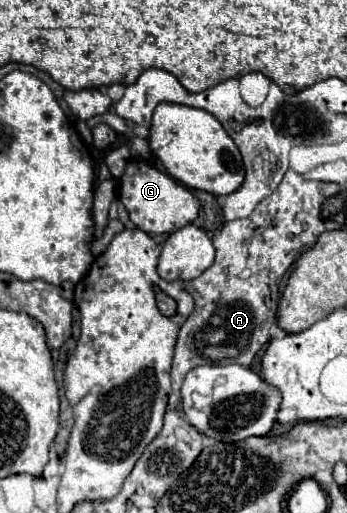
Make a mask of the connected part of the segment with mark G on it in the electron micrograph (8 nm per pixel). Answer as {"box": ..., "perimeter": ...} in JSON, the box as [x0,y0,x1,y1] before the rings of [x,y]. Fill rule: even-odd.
{"box":[118,161,200,233],"perimeter":[[[130,161],[118,189],[118,199],[128,209],[130,221],[144,233],[174,233],[198,217],[200,201],[194,193],[144,161]]]}

